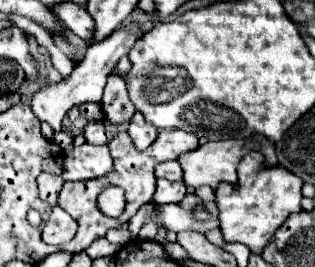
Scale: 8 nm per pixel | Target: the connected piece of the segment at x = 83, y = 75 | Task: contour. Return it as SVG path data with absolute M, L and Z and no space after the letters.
M130 22L128 26L120 26L116 32L112 32L112 36L104 38L100 44L90 46L86 50L86 56L80 60L80 64L74 68L68 80L62 80L54 86L46 86L40 92L36 92L31 102L32 112L36 114L36 118L40 122L48 122L53 130L58 132L62 129L62 118L70 108L78 107L82 102L100 102L108 74L116 68L118 60L132 50L132 44L136 44L136 40L144 34L146 30L140 22Z

